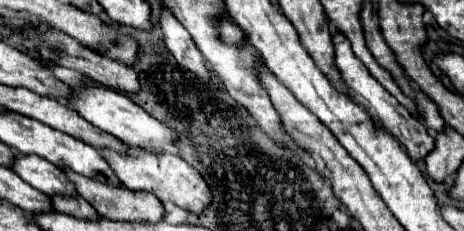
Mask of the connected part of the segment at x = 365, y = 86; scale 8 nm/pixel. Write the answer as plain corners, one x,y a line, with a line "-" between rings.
341,33
333,35
333,45
335,45
337,67
339,67
339,71
341,71
343,81
347,83
347,87
349,87
355,95
361,95
361,97
367,101
367,105
371,107
371,111
377,113
377,117
383,121
383,127
385,127
387,131
391,131
391,133
399,139
399,143
407,149
407,153
409,153
411,159
423,159
423,157
427,157
427,153
431,153
431,149
435,147
435,143
433,143
433,137
427,133
425,123
419,121
417,117
413,117
391,93
387,93
387,91
375,81
375,77
371,77
371,73
367,71
367,67
365,67
365,65
355,57
355,53
351,51
351,43
349,43
345,37
341,37

